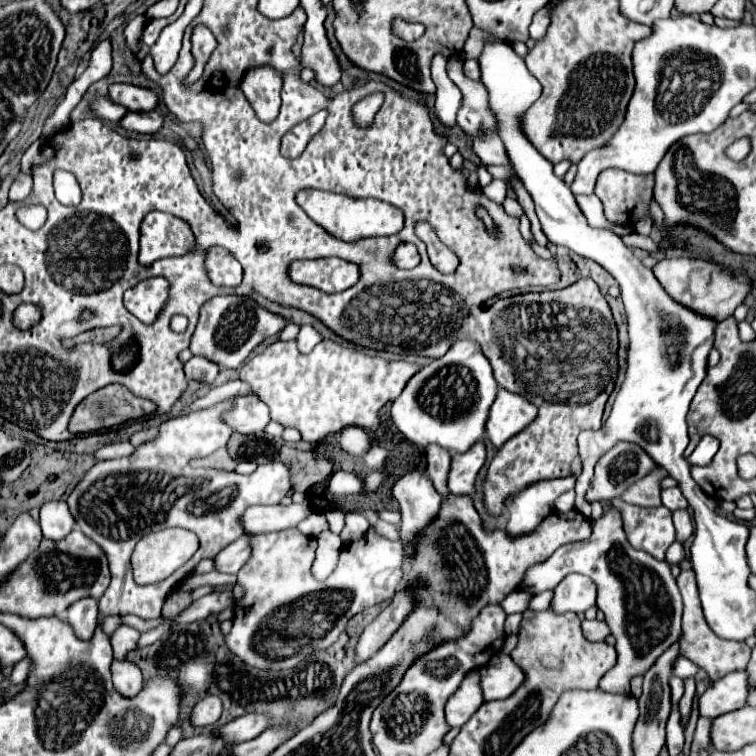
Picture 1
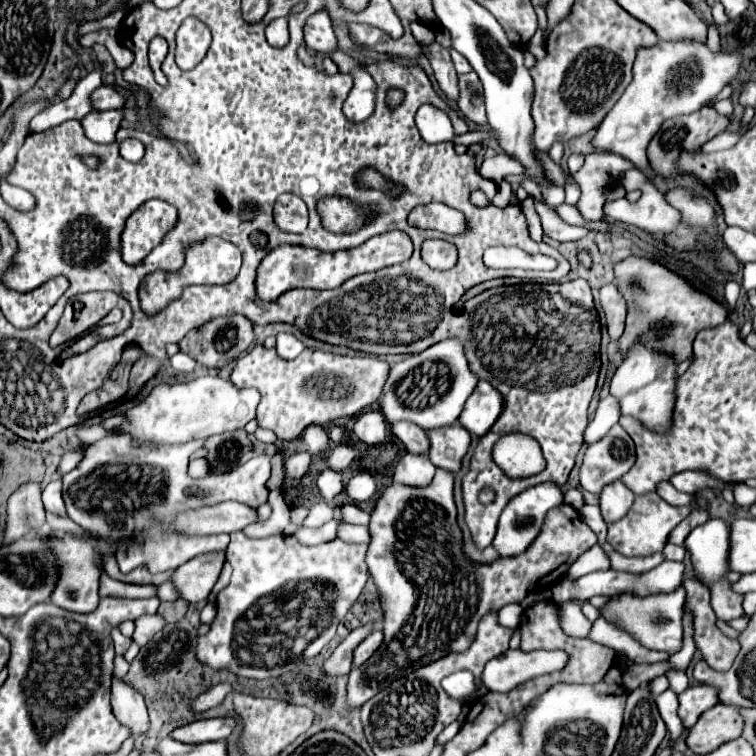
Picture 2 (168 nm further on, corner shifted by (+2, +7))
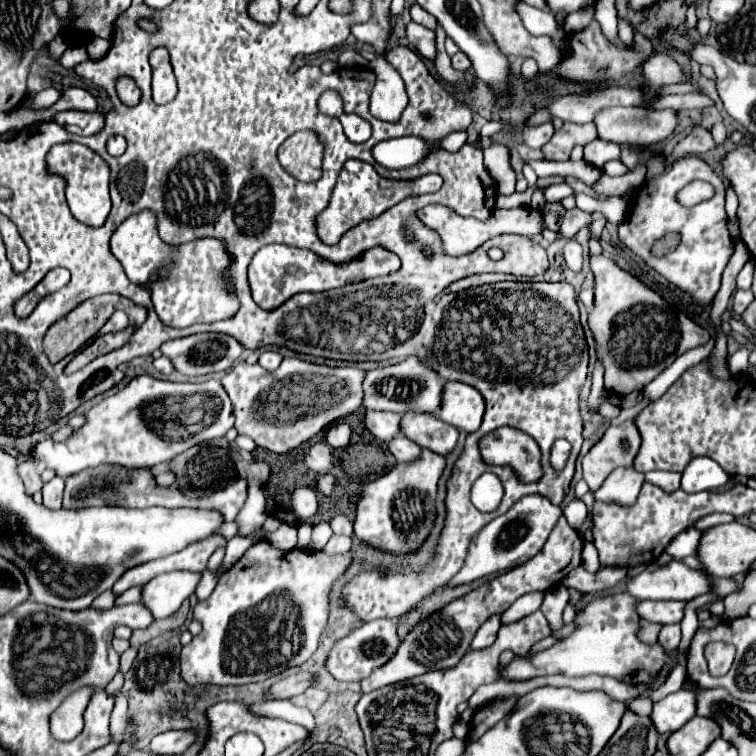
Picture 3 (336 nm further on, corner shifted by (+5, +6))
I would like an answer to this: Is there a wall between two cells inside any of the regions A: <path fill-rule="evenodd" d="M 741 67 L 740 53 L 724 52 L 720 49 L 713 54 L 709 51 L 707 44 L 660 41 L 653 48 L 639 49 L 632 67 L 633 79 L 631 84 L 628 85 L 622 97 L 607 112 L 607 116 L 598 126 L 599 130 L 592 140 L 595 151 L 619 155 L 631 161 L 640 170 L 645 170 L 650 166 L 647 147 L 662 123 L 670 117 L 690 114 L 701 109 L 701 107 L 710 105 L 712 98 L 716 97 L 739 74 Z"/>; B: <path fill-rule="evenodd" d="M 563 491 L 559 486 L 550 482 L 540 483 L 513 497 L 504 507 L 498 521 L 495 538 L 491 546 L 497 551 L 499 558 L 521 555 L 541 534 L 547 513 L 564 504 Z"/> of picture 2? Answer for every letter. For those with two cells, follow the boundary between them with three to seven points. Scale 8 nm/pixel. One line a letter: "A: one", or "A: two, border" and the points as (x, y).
A: one
B: one

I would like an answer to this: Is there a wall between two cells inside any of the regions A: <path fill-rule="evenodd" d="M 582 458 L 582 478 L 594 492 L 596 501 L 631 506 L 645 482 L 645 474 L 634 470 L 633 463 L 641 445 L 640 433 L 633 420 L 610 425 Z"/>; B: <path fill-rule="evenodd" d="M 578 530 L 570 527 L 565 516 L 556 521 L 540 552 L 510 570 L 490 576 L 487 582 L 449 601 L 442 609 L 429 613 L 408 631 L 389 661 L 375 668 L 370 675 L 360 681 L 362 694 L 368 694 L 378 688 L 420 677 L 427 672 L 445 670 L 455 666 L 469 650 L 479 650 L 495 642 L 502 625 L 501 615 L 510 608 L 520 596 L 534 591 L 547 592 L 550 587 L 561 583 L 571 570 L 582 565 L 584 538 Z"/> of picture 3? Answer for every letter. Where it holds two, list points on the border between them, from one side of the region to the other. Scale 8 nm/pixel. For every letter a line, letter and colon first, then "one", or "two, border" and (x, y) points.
A: two, border (632, 467), (616, 467), (603, 480), (595, 492)
B: two, border (500, 615), (497, 614), (489, 618), (475, 632), (469, 649)

